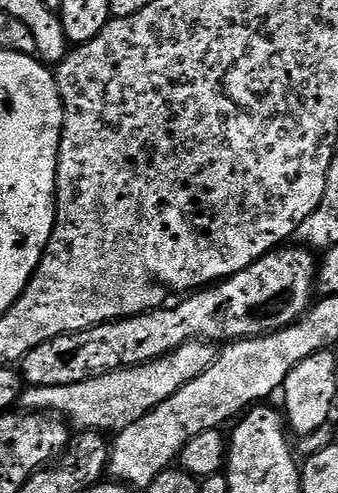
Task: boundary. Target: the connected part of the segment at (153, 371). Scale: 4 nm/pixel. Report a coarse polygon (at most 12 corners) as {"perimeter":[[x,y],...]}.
{"perimeter":[[215,343],[74,386],[29,387],[19,407],[115,434],[210,370]]}

